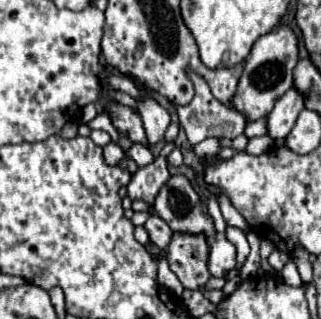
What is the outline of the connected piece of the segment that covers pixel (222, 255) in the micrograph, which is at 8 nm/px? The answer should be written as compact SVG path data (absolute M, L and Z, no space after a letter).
M217 235L215 241L211 243L211 253L209 253L209 273L213 277L225 277L233 267L235 267L235 247L225 239L225 235Z

